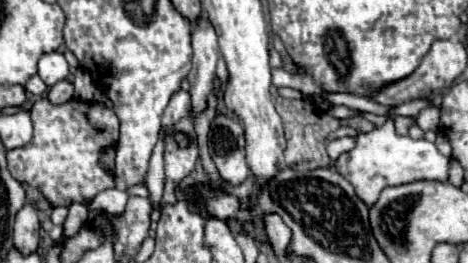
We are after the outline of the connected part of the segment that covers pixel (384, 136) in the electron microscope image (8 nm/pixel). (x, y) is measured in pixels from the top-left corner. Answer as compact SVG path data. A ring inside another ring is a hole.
M387 120L383 126L371 130L371 132L359 132L355 136L355 148L341 154L333 168L347 178L357 196L367 204L373 206L381 194L383 188L399 186L415 180L447 180L449 170L449 158L439 154L435 144L427 140L413 140L409 136L397 136L393 130L393 122Z

